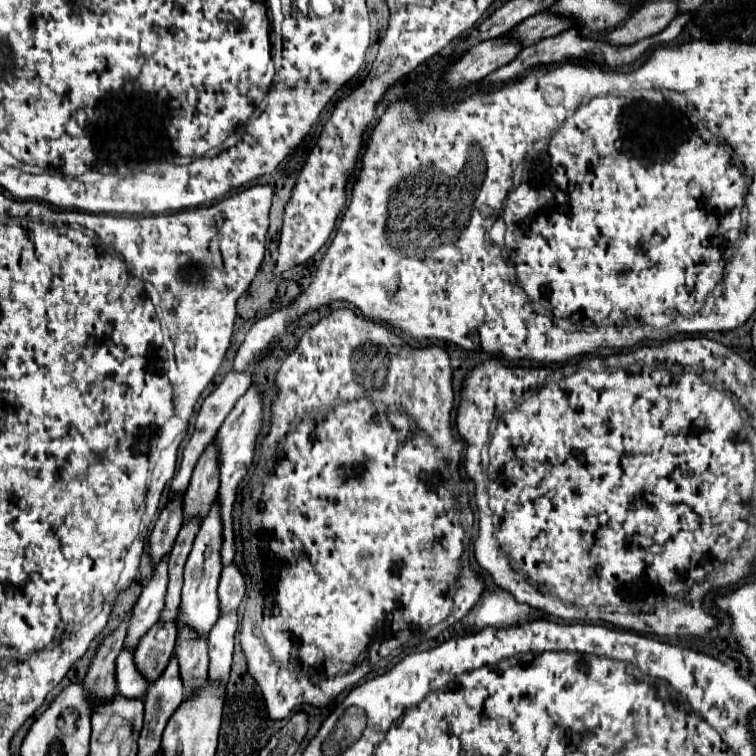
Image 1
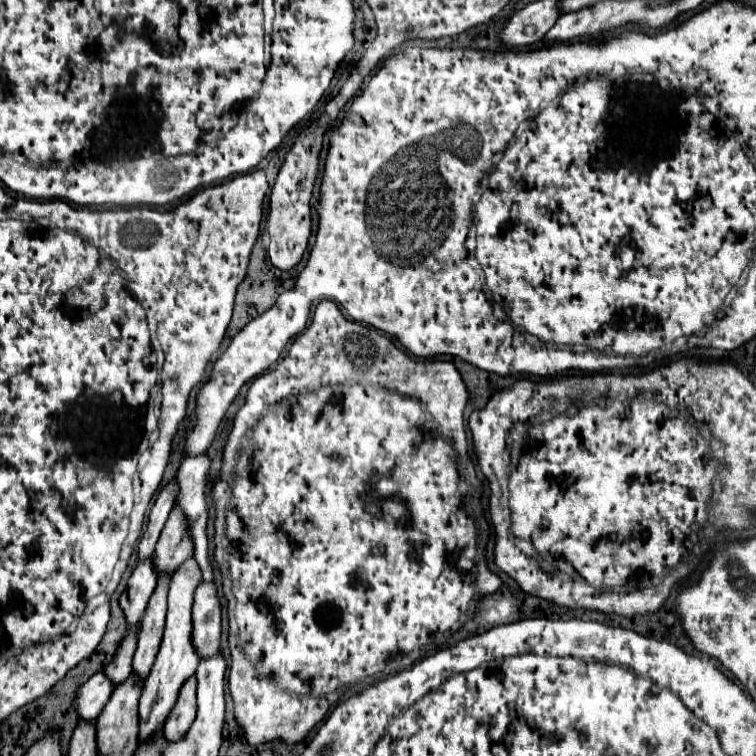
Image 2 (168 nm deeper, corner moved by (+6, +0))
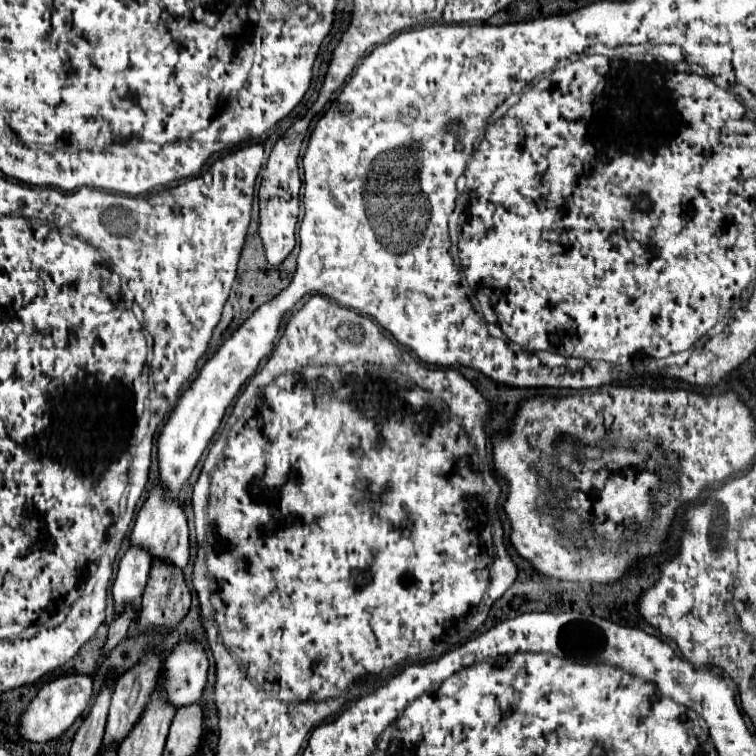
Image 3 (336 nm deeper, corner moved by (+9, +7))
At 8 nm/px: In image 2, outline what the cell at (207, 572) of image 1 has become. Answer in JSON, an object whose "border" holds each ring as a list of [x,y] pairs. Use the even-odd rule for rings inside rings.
{"border":[[[189,558],[171,578],[169,586],[169,610],[167,610],[167,626],[161,642],[161,650],[153,664],[149,678],[143,684],[143,692],[139,698],[139,744],[149,740],[155,732],[163,730],[171,708],[175,708],[175,700],[179,698],[179,688],[187,678],[195,674],[199,664],[199,656],[191,644],[191,608],[193,608],[193,592],[199,586],[201,570],[193,558]]]}

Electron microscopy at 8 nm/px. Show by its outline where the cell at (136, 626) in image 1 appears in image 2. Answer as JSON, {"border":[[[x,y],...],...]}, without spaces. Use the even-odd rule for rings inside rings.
{"border":[[[131,628],[125,640],[121,642],[119,650],[115,652],[113,660],[103,670],[105,676],[113,682],[113,686],[123,684],[123,680],[127,680],[127,676],[131,674],[131,660],[135,654],[135,646],[137,646],[137,628]]]}

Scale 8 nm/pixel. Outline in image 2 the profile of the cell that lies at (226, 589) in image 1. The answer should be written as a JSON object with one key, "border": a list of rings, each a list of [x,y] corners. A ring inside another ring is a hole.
{"border":[[[211,582],[199,584],[199,588],[195,590],[191,624],[191,642],[195,644],[197,656],[201,660],[215,656],[221,638],[221,606],[215,594],[215,586]]]}

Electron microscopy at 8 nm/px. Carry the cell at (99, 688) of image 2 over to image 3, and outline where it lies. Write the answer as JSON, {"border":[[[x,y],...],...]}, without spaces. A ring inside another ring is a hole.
{"border":[[[64,675],[44,685],[20,717],[20,735],[30,741],[48,741],[62,735],[86,709],[92,697],[92,675]]]}

